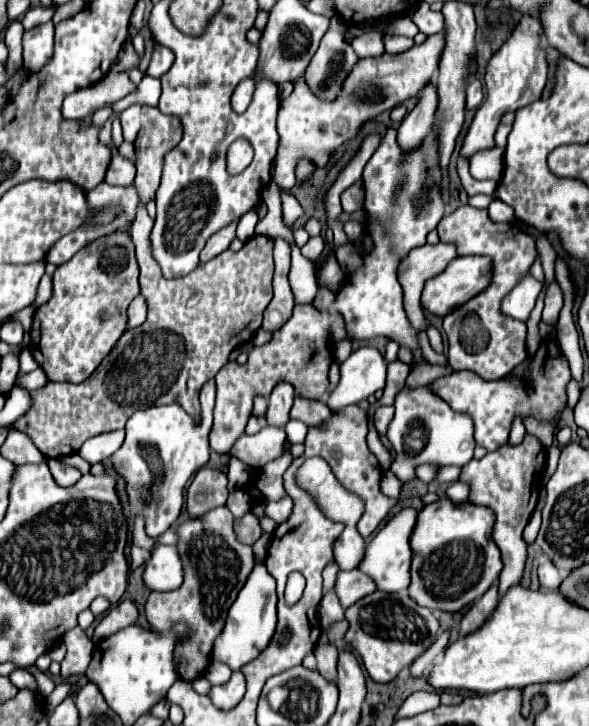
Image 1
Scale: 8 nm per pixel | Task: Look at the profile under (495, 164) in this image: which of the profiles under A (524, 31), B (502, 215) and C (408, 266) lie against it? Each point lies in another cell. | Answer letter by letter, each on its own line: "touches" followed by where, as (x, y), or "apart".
A: touches (479, 150)
B: apart
C: apart

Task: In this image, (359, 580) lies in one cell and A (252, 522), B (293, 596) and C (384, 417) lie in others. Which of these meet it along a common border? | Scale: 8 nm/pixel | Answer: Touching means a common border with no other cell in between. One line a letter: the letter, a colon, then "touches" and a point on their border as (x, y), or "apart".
A: apart
B: apart
C: apart

